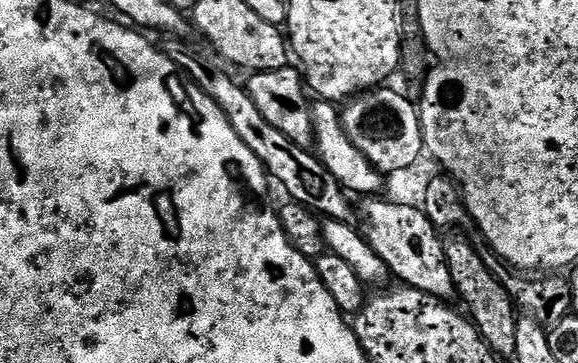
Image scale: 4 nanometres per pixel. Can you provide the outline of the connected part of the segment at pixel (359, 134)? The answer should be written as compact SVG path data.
M380 86L370 92L361 92L342 105L341 115L345 134L349 134L349 142L353 142L353 146L357 146L357 150L361 150L365 158L369 158L369 162L378 172L390 174L402 170L404 166L410 166L417 162L419 156L424 155L423 131L417 104L410 101L402 91L394 92L391 86Z

